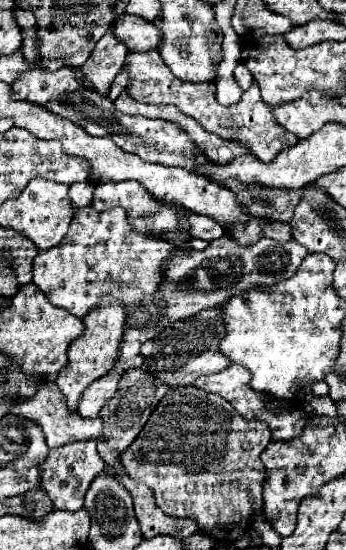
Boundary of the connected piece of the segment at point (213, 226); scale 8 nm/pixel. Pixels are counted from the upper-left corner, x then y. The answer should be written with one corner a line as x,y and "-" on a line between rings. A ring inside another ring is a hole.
188,213
188,221
192,223
192,237
204,239
204,241
214,241
214,239
220,239
222,235
226,235
226,231
222,229
222,225
218,221
208,219
204,215

